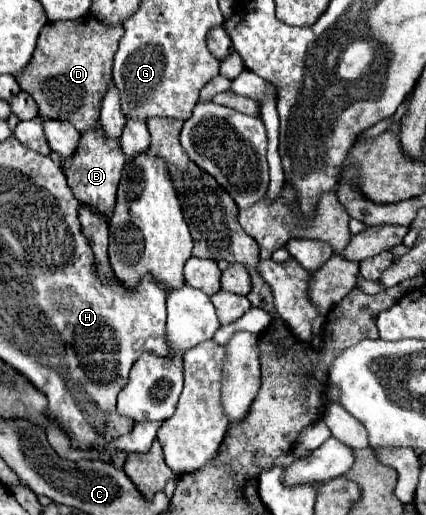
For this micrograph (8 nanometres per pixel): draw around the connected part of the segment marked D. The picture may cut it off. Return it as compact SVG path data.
M93 16L73 22L49 22L41 30L33 58L17 82L35 98L41 116L69 120L83 132L99 120L101 98L111 82L113 56L121 36L123 26L107 26Z

